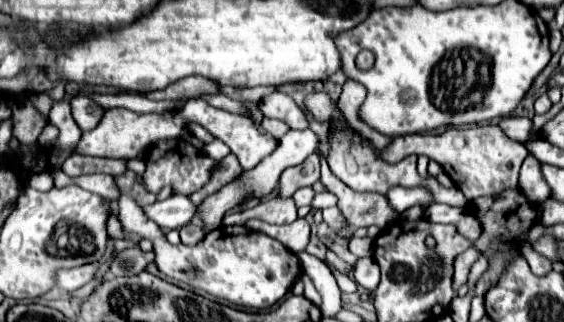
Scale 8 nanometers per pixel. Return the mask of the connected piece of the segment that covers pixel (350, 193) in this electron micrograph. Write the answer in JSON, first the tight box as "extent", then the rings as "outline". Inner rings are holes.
{"extent":[321,158,399,238],"outline":[[[321,158],[321,182],[329,192],[339,198],[339,210],[351,224],[347,230],[339,232],[345,238],[351,238],[355,228],[375,224],[381,230],[387,230],[389,226],[393,226],[393,222],[399,220],[399,214],[389,206],[389,200],[385,196],[377,192],[351,190],[347,184],[343,184],[337,176],[331,174],[325,158]]]}

